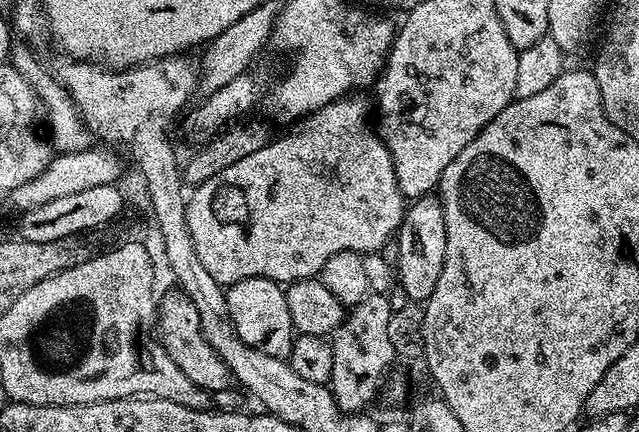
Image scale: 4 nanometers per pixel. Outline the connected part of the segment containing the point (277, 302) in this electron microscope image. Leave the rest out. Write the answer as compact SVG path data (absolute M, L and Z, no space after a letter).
M246 278L237 284L227 285L226 293L229 314L243 343L278 357L286 358L292 353L294 329L290 306L286 306L286 291L281 285L266 278Z

